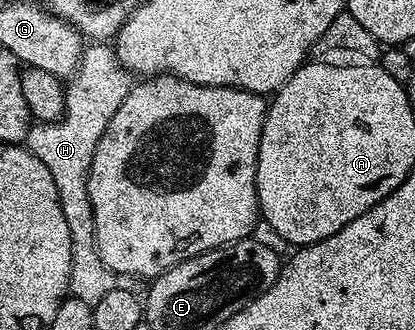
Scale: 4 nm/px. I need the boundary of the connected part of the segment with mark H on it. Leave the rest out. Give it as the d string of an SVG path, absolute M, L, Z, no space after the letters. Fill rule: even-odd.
M101 42L88 45L75 73L70 75L66 83L67 99L63 118L56 122L32 125L25 143L27 150L33 152L33 156L37 156L37 160L41 160L41 164L45 164L45 168L49 168L53 175L53 184L57 184L57 196L61 200L61 212L65 212L65 221L69 224L70 297L85 300L85 304L91 307L108 292L117 288L135 290L137 286L136 279L113 272L107 267L105 260L101 260L95 239L93 204L89 202L89 168L93 164L93 152L97 152L97 144L101 136L105 136L105 128L109 128L113 112L121 108L132 85L132 75L120 64L114 47Z

